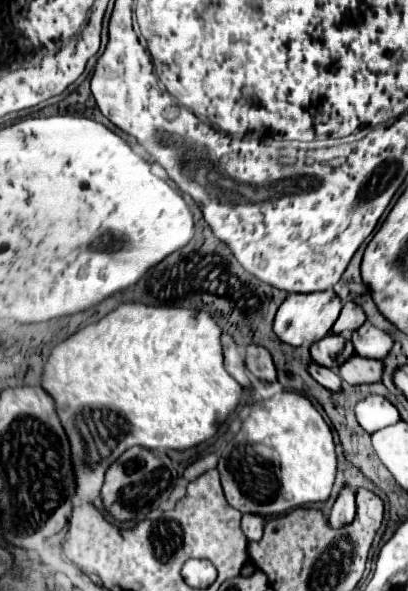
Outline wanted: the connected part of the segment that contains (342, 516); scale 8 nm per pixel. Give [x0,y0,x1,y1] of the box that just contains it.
[329,487,355,527]

